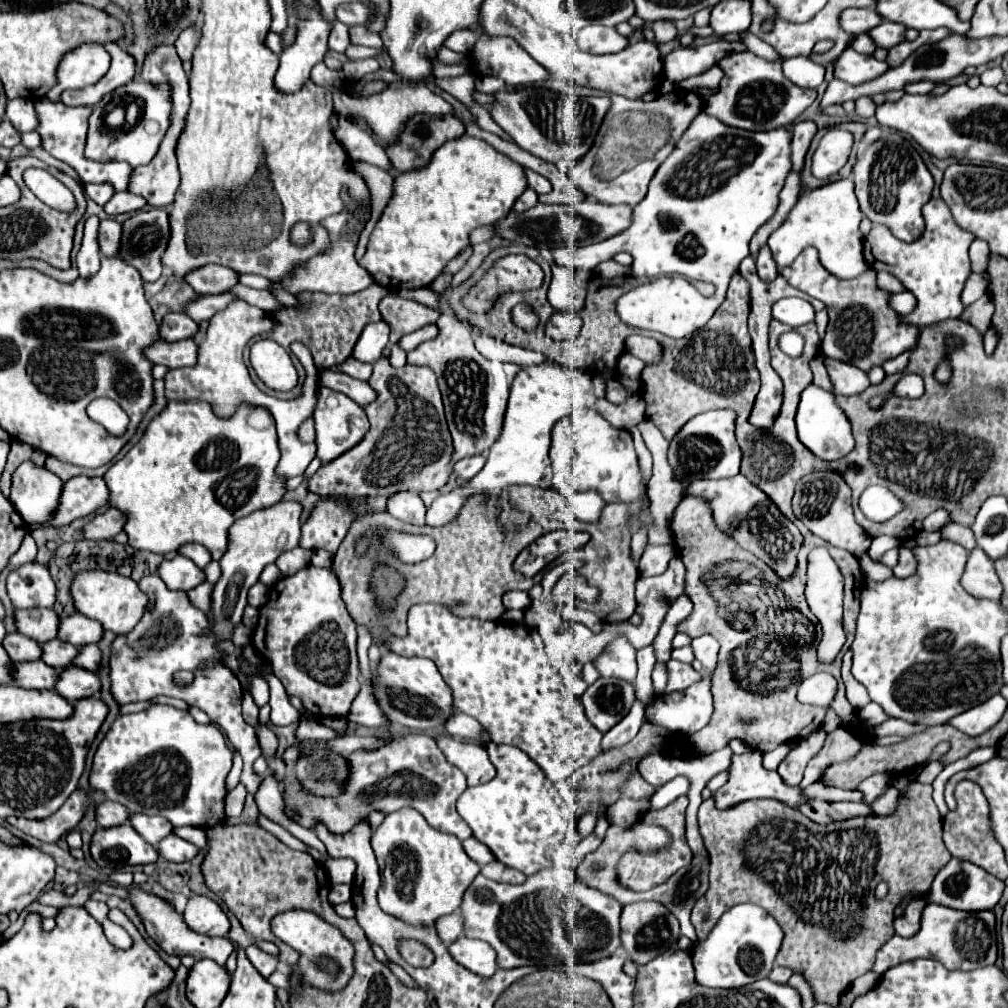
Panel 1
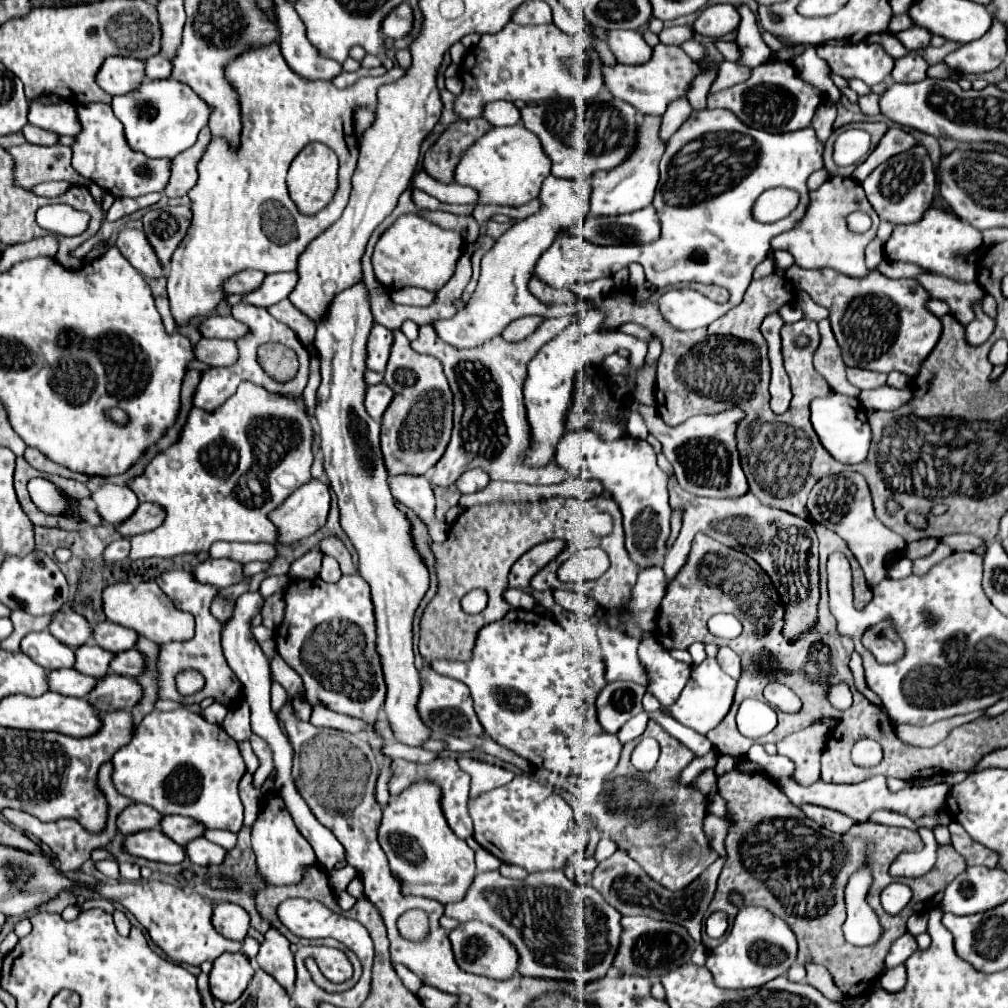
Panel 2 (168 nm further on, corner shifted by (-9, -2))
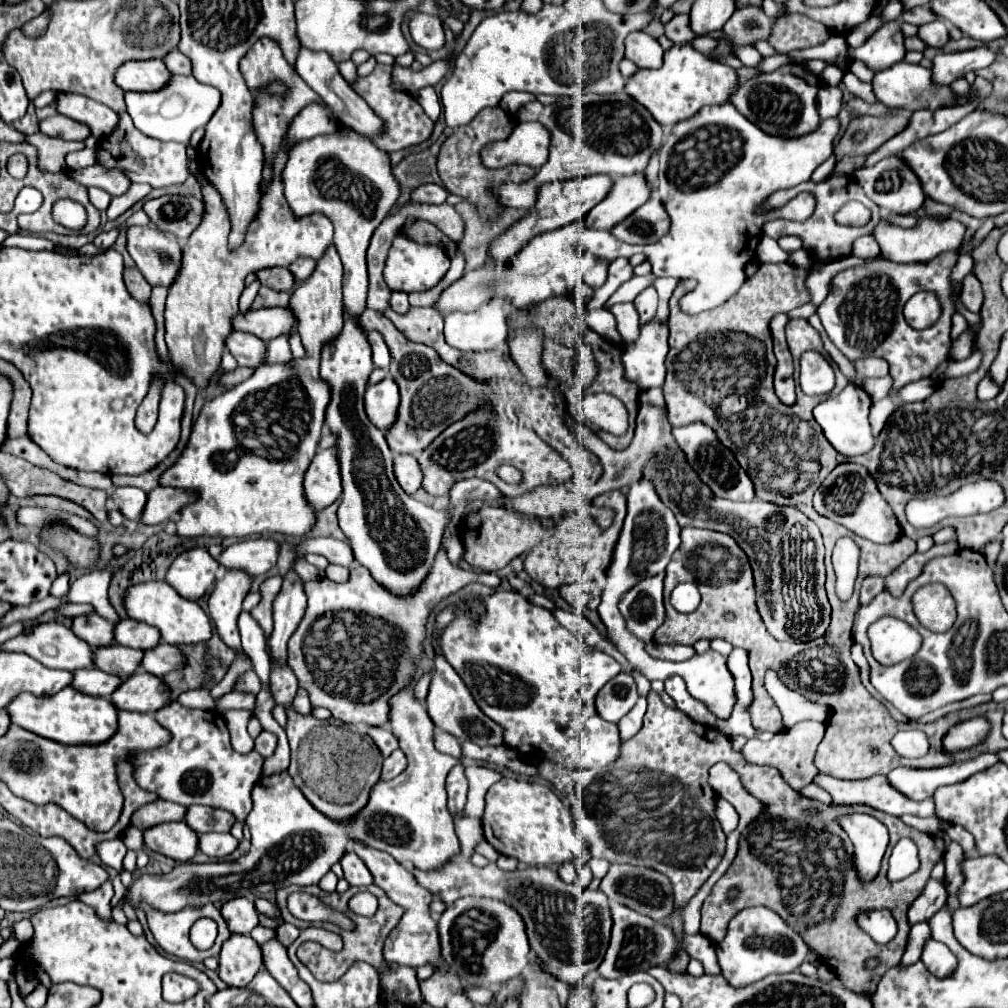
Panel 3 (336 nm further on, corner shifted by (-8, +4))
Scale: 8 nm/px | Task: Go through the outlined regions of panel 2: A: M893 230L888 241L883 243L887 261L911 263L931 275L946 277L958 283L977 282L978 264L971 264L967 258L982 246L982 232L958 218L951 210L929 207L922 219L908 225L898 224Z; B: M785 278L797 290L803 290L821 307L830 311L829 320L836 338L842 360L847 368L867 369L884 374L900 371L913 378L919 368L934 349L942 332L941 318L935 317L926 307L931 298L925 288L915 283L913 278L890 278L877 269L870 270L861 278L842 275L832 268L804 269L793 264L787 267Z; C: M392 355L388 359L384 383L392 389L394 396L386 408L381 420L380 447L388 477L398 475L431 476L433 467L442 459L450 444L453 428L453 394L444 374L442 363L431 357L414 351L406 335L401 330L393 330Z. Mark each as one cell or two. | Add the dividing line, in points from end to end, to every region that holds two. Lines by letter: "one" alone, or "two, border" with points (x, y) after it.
A: one
B: one
C: one

